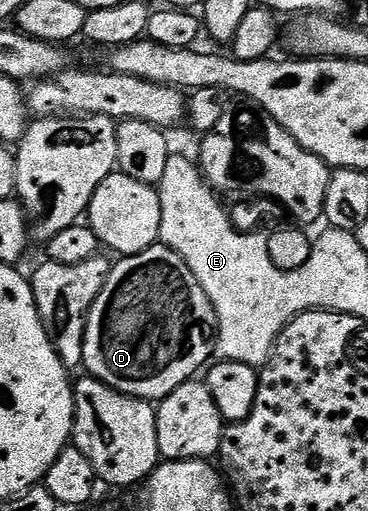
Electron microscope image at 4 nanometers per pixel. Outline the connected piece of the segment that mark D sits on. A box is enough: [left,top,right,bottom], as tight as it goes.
[83,242,217,402]

